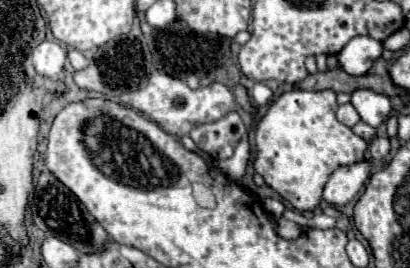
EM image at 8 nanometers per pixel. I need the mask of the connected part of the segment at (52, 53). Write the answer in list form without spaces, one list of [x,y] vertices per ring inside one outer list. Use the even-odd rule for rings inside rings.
[[[44,40],[40,42],[34,52],[34,68],[42,74],[42,76],[50,76],[50,78],[58,78],[64,70],[64,62],[66,62],[66,50],[64,46],[60,46],[58,42],[50,42]]]

